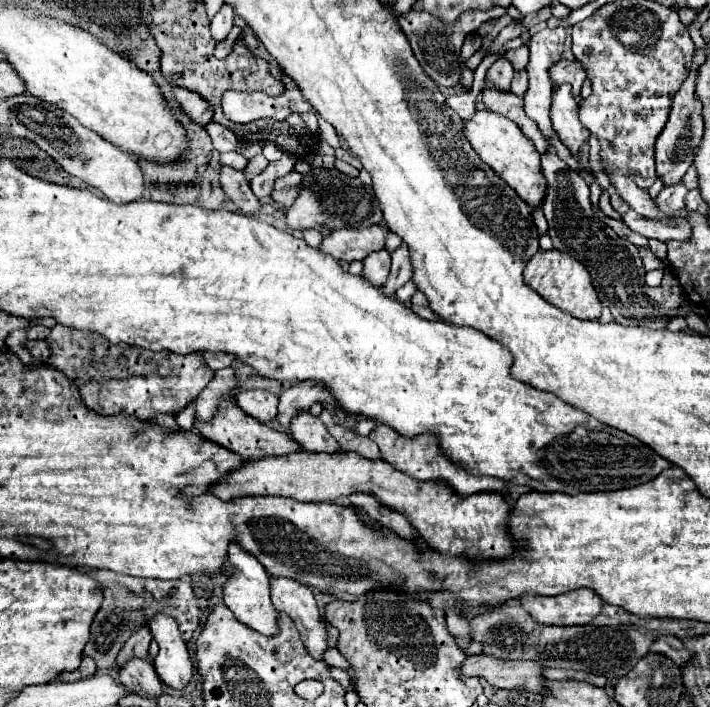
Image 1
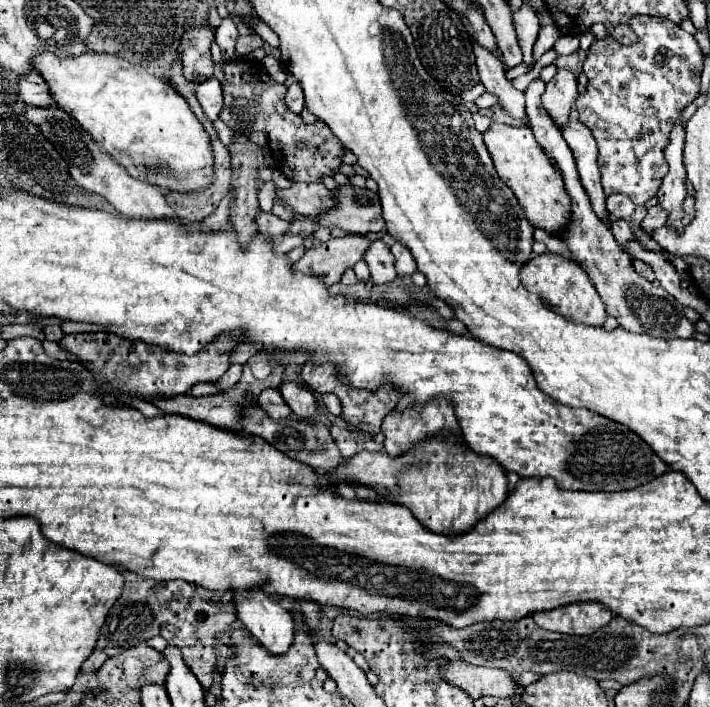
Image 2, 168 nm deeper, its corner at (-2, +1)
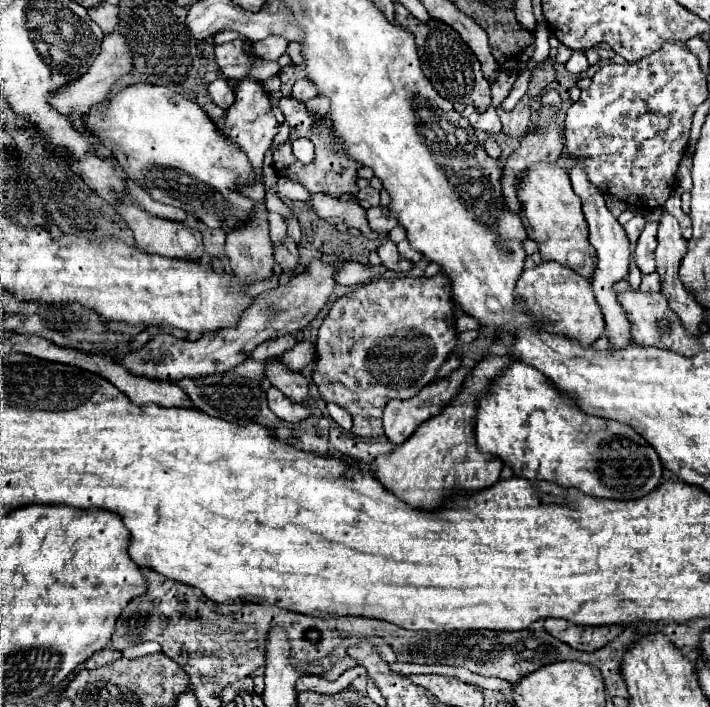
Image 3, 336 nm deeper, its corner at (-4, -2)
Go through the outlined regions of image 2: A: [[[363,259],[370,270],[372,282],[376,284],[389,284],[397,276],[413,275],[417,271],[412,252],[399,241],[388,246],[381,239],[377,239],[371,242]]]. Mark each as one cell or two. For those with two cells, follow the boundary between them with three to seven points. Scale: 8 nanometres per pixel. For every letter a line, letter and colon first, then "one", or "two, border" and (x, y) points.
A: two, border (389, 246), (389, 250), (394, 257), (394, 268), (398, 275)

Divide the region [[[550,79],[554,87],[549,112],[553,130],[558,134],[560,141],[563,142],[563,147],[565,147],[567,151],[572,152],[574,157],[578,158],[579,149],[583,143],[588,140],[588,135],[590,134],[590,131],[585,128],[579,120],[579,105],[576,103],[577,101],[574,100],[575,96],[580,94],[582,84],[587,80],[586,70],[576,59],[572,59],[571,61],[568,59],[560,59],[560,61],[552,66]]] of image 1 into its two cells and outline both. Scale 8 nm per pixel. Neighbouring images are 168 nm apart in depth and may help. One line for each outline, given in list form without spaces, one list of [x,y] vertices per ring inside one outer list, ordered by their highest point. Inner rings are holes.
[[[560,59],[552,66],[550,79],[554,88],[565,83],[571,84],[573,96],[578,96],[587,75],[584,66],[578,60]]]
[[[571,84],[555,87],[549,116],[553,130],[563,142],[563,147],[578,158],[579,149],[588,140],[590,131],[580,122],[579,105],[574,99]]]

